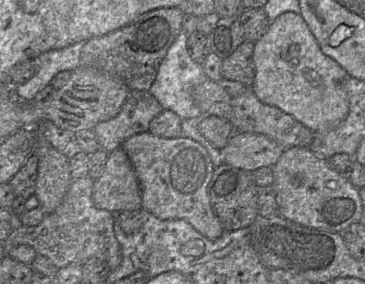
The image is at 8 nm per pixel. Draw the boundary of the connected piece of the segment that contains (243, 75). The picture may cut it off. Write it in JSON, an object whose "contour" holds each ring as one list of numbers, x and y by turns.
{"contour":[[244,41,228,58,223,60,221,76,251,88,255,79,253,61,255,43]]}

